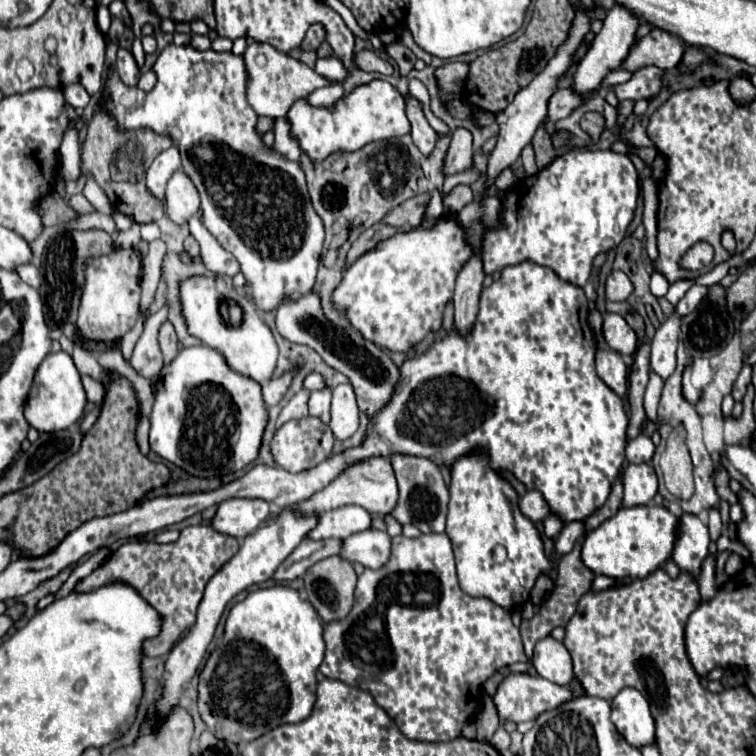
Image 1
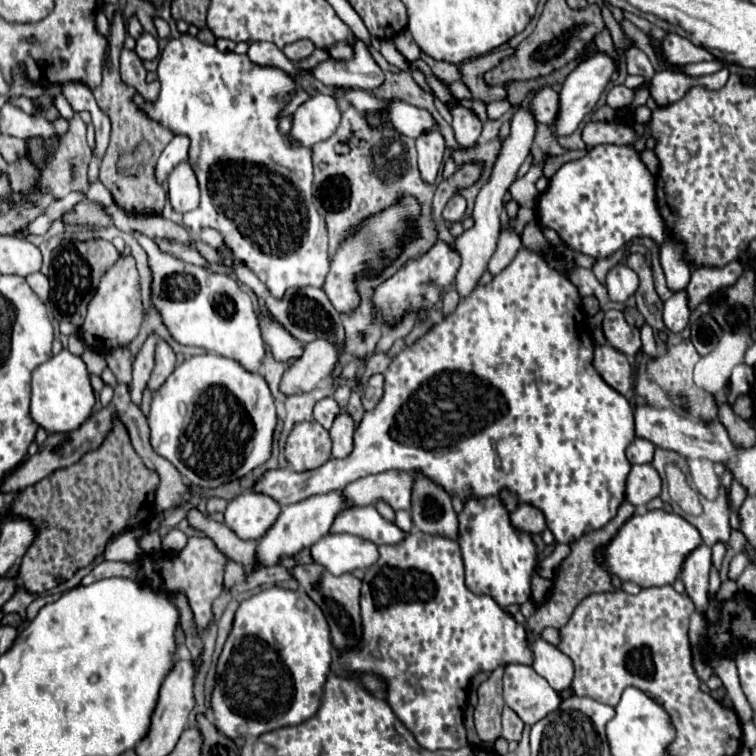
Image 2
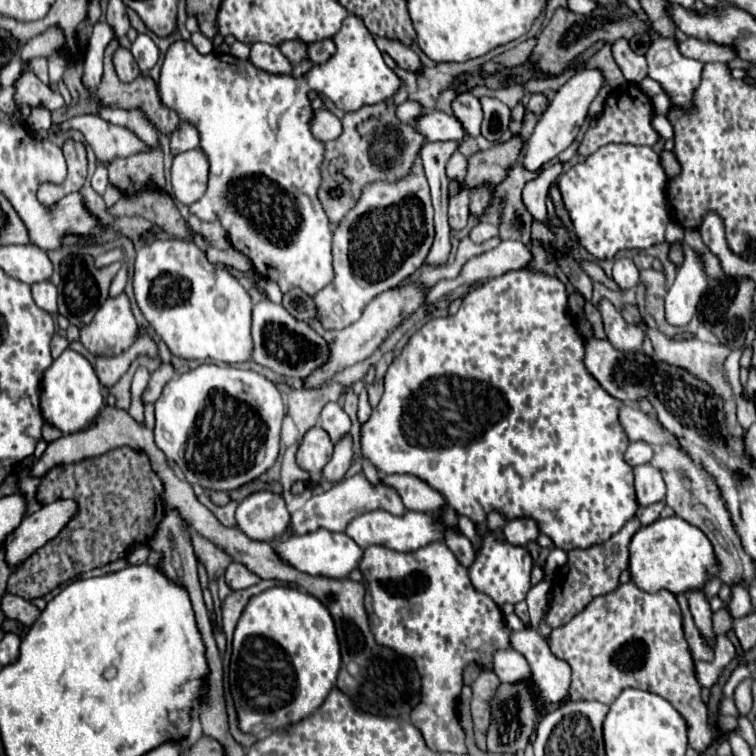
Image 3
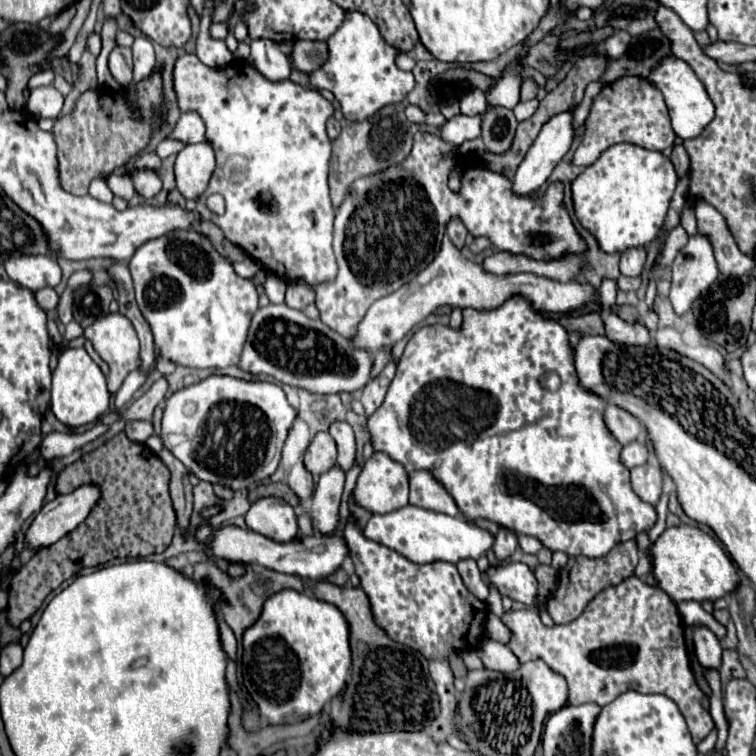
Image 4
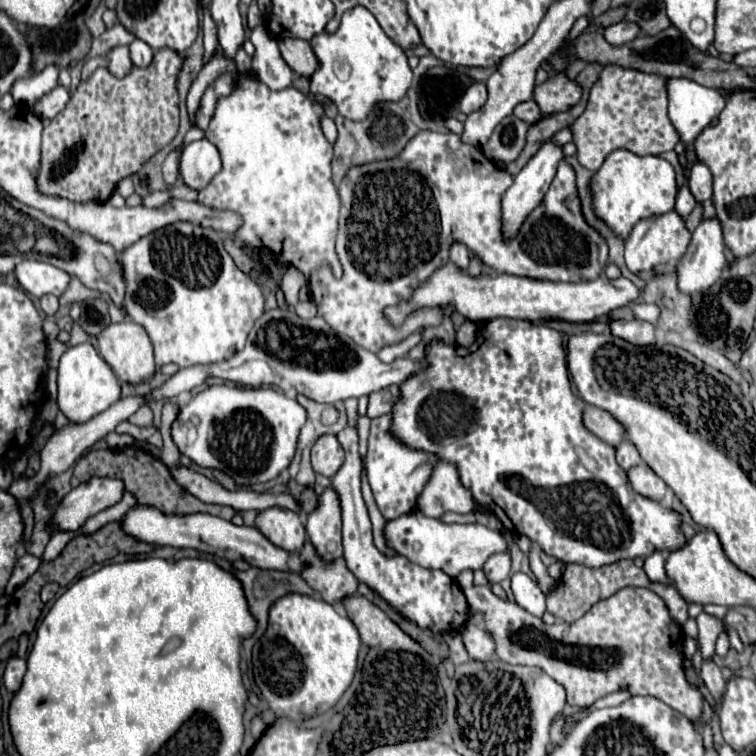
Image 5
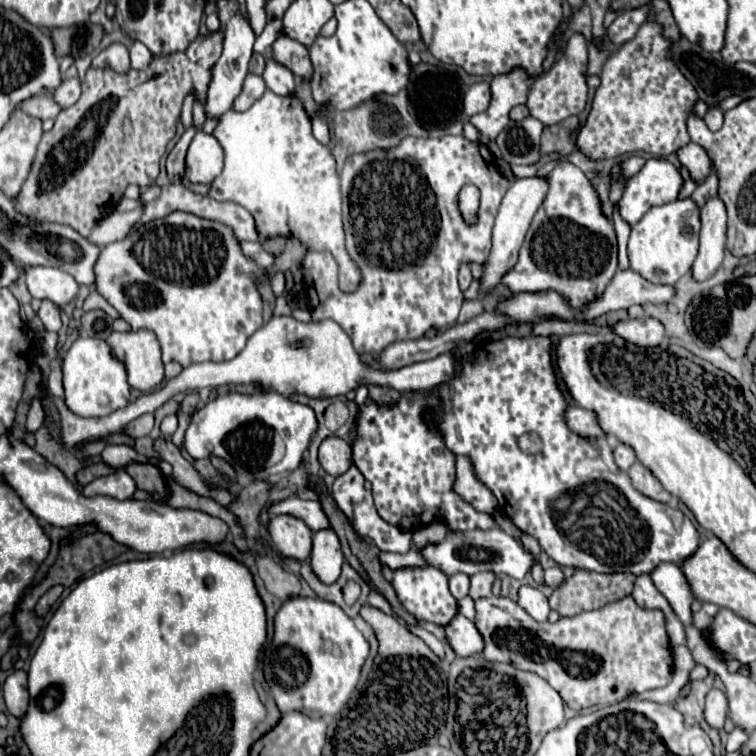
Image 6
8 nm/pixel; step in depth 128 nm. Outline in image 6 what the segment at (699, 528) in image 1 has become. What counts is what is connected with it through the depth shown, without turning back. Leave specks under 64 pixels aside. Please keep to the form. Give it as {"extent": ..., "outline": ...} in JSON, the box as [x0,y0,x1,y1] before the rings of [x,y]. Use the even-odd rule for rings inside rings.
{"extent":[704,690,728,732],"outline":[[[710,690],[706,696],[706,706],[704,706],[704,720],[708,722],[710,728],[716,728],[718,732],[724,730],[724,722],[726,722],[726,714],[728,714],[728,700],[724,696],[724,692],[720,690]]]}

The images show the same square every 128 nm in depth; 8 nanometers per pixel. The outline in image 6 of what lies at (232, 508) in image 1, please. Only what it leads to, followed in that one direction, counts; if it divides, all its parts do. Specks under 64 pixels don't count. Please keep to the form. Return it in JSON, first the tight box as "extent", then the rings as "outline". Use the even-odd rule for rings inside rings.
{"extent":[268,516,312,560],"outline":[[[274,516],[268,524],[272,546],[294,560],[308,560],[312,554],[312,530],[294,516]]]}

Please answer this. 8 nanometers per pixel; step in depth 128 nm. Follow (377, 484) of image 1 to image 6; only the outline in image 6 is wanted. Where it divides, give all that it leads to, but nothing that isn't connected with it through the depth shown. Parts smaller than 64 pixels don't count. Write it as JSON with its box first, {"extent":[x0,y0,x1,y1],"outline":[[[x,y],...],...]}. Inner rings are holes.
{"extent":[456,456,498,514],"outline":[[[468,456],[456,458],[456,492],[460,492],[460,496],[464,496],[464,500],[468,500],[480,512],[494,514],[494,510],[498,508],[496,496],[476,478],[474,466]]]}

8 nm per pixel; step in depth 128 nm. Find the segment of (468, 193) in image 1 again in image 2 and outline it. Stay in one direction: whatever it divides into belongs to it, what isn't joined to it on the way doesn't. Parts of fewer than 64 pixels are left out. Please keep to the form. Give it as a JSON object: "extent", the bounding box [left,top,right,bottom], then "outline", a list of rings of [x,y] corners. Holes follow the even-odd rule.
{"extent":[442,196,466,222],"outline":[[[454,196],[446,204],[446,208],[442,212],[442,218],[450,220],[450,222],[460,222],[464,218],[464,212],[466,212],[466,200],[462,196]]]}

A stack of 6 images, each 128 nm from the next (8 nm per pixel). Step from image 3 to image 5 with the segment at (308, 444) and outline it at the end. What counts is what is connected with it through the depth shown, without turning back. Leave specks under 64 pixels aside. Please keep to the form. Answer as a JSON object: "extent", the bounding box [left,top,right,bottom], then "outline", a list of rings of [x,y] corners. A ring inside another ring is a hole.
{"extent":[312,436,344,478],"outline":[[[320,436],[312,448],[312,468],[316,474],[332,478],[344,464],[344,450],[336,436]]]}

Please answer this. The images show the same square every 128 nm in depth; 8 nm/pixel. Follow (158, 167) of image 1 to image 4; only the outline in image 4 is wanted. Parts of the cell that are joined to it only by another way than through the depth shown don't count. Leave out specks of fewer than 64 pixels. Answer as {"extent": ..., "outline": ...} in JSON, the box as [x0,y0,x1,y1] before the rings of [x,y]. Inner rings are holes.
{"extent":[172,112,204,144],"outline":[[[184,112],[172,132],[172,138],[182,140],[184,144],[196,144],[196,142],[204,142],[204,122],[200,118],[198,112]]]}

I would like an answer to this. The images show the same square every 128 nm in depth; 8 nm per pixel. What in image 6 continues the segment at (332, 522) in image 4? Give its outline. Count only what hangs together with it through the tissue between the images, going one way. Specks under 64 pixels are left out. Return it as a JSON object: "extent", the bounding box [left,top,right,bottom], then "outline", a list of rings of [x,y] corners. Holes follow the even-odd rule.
{"extent":[308,530,344,584],"outline":[[[332,530],[314,532],[314,548],[308,560],[310,568],[322,584],[334,584],[340,578],[340,568],[344,554],[338,542],[338,536]]]}

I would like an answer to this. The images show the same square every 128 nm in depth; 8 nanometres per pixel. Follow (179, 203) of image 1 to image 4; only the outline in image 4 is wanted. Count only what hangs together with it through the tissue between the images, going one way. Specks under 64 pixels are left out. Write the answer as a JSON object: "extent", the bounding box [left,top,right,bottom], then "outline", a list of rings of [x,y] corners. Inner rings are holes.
{"extent":[174,142,216,200],"outline":[[[208,142],[188,144],[176,156],[176,164],[174,164],[176,186],[180,194],[186,200],[198,198],[206,190],[214,168],[216,168],[216,156]]]}

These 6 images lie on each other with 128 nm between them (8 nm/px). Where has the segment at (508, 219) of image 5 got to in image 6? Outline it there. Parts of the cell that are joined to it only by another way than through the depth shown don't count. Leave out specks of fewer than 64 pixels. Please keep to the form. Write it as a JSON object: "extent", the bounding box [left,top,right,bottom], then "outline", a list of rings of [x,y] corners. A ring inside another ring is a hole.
{"extent":[480,178,546,296],"outline":[[[522,178],[516,180],[510,190],[506,192],[502,206],[498,210],[496,222],[494,222],[494,234],[492,234],[492,250],[490,256],[484,264],[484,272],[480,278],[480,294],[486,296],[490,294],[498,284],[502,284],[502,278],[516,266],[518,260],[518,250],[524,242],[524,236],[528,232],[528,226],[536,214],[536,210],[540,208],[540,204],[544,202],[546,196],[546,178]]]}

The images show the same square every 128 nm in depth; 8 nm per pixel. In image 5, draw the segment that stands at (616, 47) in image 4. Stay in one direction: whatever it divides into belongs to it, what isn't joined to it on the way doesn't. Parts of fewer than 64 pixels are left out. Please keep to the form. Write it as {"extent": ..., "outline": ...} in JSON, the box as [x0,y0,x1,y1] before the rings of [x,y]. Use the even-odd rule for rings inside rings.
{"extent":[604,20,640,46],"outline":[[[622,20],[618,24],[612,24],[604,30],[604,38],[614,44],[614,46],[622,46],[630,40],[634,40],[640,32],[640,26],[636,22],[628,22],[628,20]]]}

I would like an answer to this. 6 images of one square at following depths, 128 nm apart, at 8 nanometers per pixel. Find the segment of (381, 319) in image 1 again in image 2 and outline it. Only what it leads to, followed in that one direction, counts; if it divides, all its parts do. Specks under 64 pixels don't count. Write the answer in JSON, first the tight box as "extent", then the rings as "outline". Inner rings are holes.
{"extent":[374,240,460,324],"outline":[[[438,240],[436,246],[432,246],[428,250],[426,256],[422,256],[416,262],[410,262],[394,278],[386,280],[384,284],[380,284],[376,288],[376,292],[374,292],[376,316],[382,316],[390,324],[394,320],[400,320],[408,310],[418,310],[418,314],[422,316],[424,310],[438,300],[440,288],[446,288],[454,280],[458,268],[460,268],[460,254],[452,252],[442,240]]]}

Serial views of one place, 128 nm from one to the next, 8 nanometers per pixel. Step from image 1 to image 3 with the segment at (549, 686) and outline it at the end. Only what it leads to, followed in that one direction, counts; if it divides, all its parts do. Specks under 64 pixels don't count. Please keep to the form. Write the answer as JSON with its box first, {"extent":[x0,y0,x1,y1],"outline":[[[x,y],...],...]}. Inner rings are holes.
{"extent":[492,648,530,682],"outline":[[[514,648],[496,650],[492,656],[492,664],[494,664],[494,674],[502,682],[518,682],[522,678],[530,678],[530,668],[526,658]]]}

